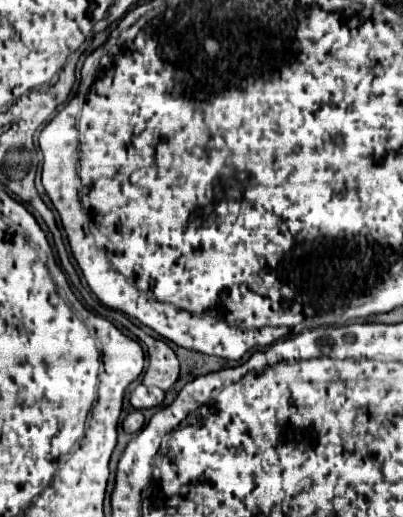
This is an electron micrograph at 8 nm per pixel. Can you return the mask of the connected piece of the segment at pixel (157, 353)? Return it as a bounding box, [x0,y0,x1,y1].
[130,324,178,390]

